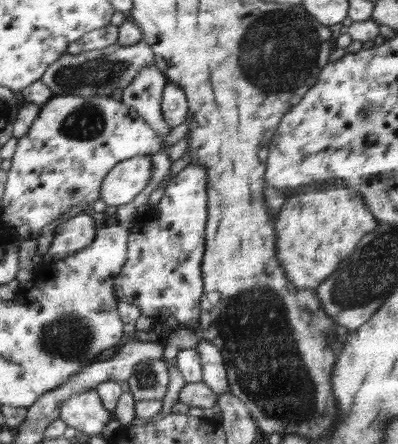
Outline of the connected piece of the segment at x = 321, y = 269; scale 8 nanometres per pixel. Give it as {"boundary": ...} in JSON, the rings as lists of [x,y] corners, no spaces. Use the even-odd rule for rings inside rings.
{"boundary":[[[334,184],[326,189],[292,195],[275,218],[275,257],[288,272],[288,282],[298,289],[316,290],[318,284],[354,252],[358,241],[378,225],[361,194],[344,185]]]}

